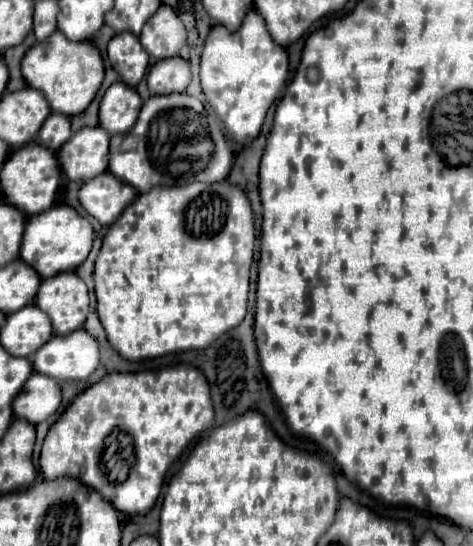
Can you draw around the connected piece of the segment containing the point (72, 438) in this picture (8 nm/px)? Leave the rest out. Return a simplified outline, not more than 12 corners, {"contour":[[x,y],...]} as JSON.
{"contour":[[198,368],[112,372],[48,430],[46,480],[132,518],[212,426]]}

